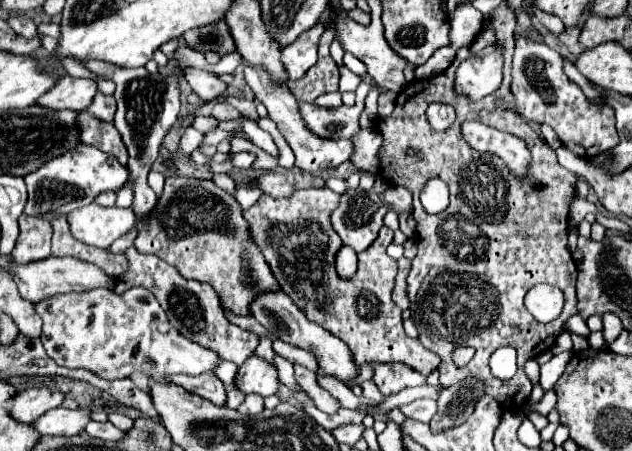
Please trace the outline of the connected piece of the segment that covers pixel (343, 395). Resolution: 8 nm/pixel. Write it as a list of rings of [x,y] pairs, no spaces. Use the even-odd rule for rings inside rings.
[[[322,375],[318,377],[318,383],[340,403],[340,407],[344,409],[356,409],[360,404],[366,404],[369,406],[375,406],[376,403],[369,399],[366,399],[364,396],[356,396],[342,381],[330,377],[330,375]]]

